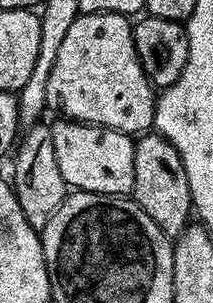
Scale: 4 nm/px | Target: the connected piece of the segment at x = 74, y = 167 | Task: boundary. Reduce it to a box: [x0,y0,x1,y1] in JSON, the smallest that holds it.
[51,118,135,196]

